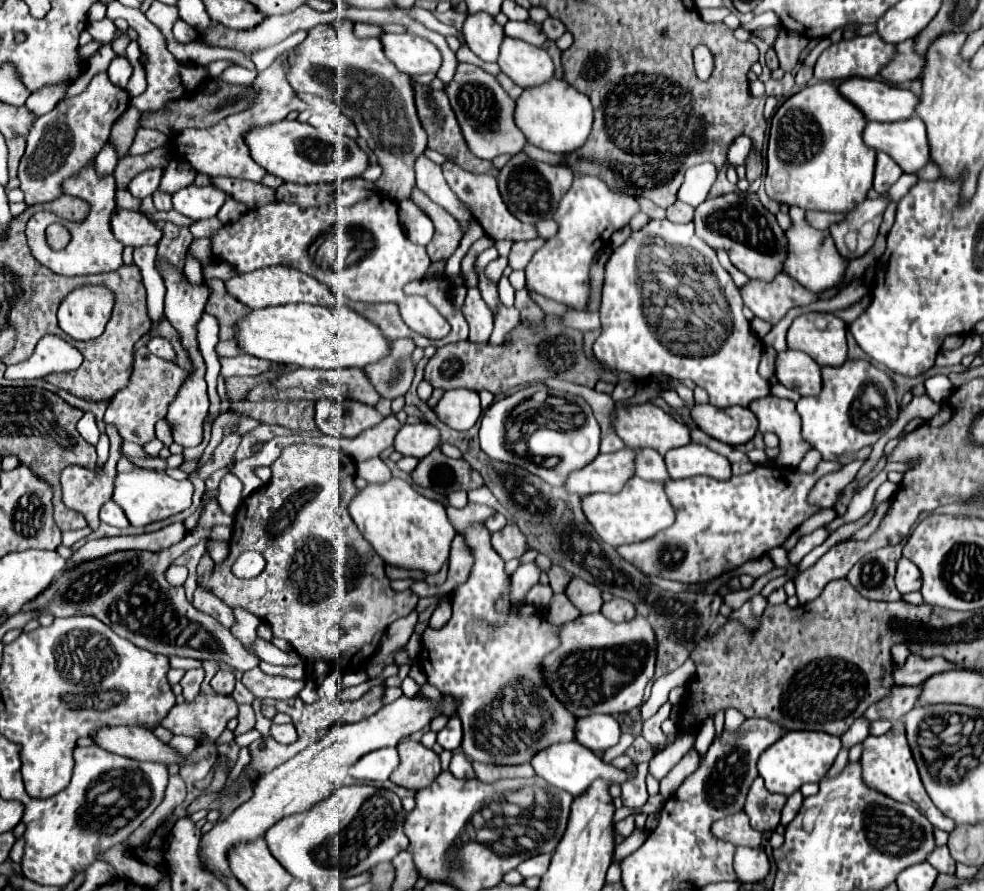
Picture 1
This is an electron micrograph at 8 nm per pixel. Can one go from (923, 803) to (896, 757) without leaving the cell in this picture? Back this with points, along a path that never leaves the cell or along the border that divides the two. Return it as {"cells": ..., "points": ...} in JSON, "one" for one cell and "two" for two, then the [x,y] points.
{"cells":"one","points":[[925,801],[904,784]]}

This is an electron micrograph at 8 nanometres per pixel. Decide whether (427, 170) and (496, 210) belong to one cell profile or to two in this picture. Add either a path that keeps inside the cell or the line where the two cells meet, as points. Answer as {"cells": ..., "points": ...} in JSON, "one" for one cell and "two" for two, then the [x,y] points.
{"cells":"two","points":[[441,166],[441,171],[451,191],[468,207],[474,220]]}

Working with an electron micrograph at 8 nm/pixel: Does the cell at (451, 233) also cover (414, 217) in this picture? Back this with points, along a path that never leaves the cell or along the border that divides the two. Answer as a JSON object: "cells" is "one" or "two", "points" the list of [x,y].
{"cells":"two","points":[[409,198],[433,222],[434,235],[431,239],[431,242],[426,246]]}

